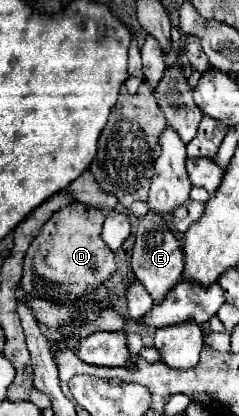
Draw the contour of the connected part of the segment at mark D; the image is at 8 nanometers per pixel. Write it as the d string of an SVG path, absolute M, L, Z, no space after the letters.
M73 203L55 211L27 249L19 287L27 295L47 299L47 295L83 295L89 289L105 285L113 277L117 265L111 249L107 249L101 239L103 221L105 213L101 209L83 203Z

